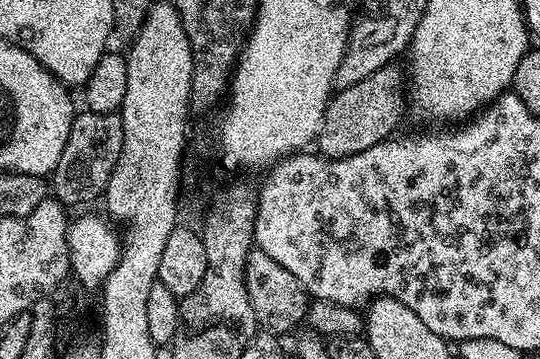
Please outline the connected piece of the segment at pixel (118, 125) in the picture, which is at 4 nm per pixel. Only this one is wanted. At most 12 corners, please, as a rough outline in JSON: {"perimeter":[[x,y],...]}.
{"perimeter":[[117,113],[74,114],[51,176],[58,203],[105,194],[123,149]]}

